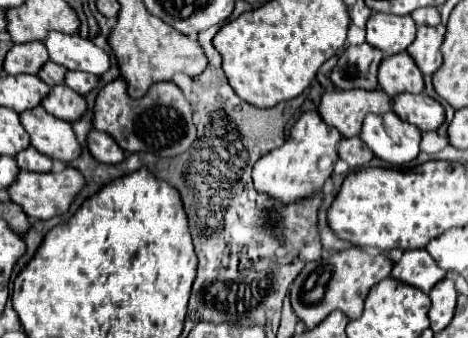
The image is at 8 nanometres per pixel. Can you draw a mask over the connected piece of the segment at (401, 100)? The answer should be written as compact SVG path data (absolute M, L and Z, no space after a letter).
M426 93L396 95L394 113L402 121L416 125L420 131L434 131L444 123L444 107Z

